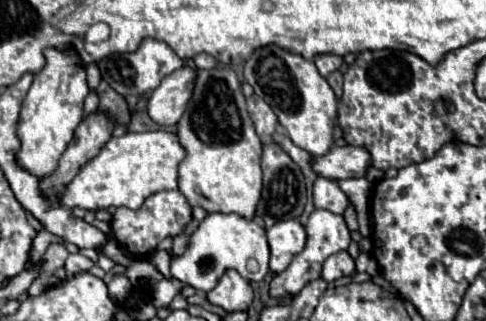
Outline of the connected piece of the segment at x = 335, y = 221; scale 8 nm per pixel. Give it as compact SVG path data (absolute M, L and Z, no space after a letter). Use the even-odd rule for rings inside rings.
M314 210L306 222L306 234L308 234L308 242L306 242L306 248L294 256L292 264L276 274L276 278L270 282L270 294L280 298L280 296L292 296L296 292L300 292L300 288L304 288L304 284L320 278L320 268L322 268L322 262L336 254L336 252L342 252L350 246L352 238L350 238L350 230L346 226L346 220L344 216L340 214L334 214L334 212L328 212L328 210Z

